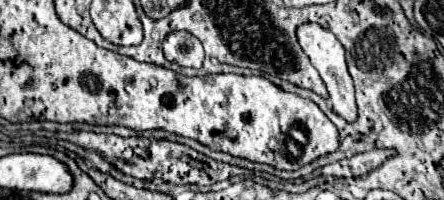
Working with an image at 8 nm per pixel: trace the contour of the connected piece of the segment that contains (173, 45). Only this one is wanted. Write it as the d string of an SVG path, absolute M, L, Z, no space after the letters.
M175 30L173 34L167 34L167 38L163 42L163 52L165 52L167 60L177 62L179 66L199 68L203 62L201 42L185 30Z

